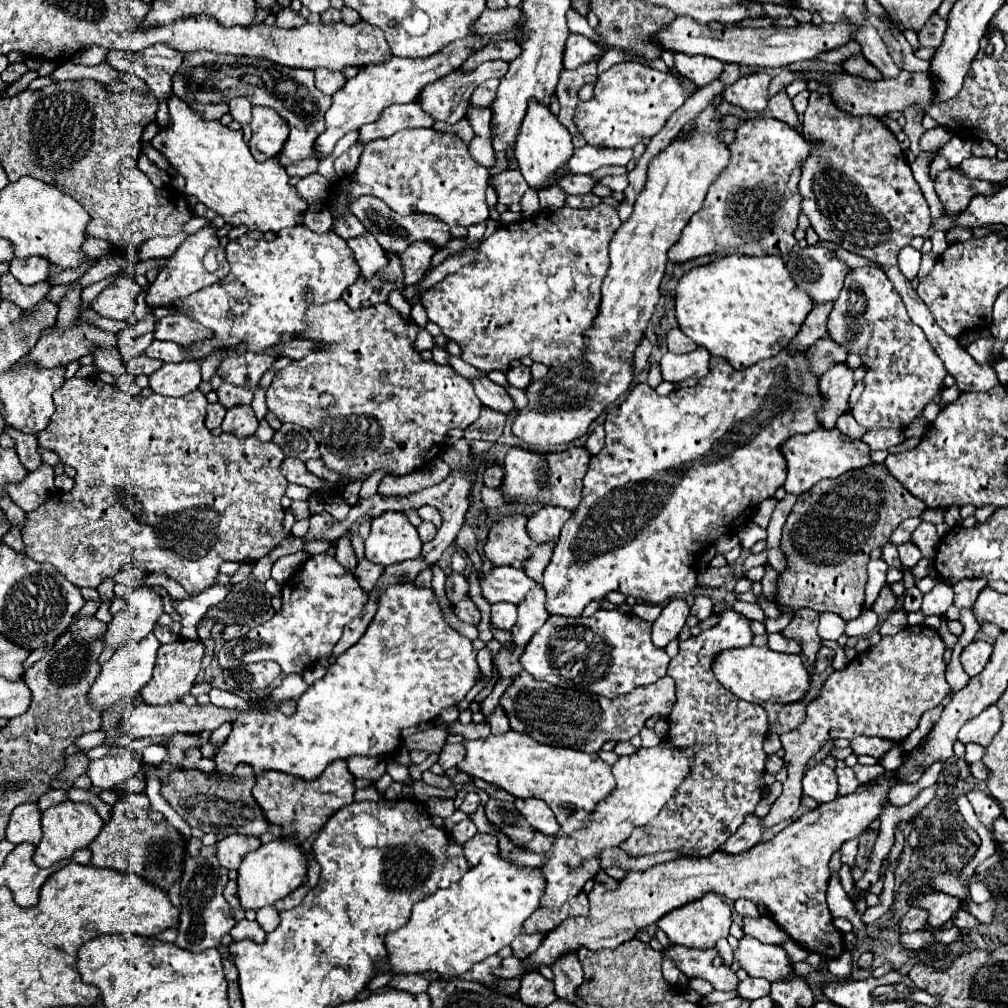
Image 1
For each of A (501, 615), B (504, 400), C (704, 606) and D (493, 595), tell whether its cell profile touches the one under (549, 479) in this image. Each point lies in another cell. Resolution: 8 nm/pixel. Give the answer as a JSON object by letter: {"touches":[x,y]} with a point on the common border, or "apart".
{"A":"apart","B":"apart","C":"apart","D":"apart"}

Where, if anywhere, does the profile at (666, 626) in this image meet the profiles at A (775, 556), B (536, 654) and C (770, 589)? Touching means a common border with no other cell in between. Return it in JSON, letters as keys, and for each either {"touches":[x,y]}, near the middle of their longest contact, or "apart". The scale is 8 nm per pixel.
{"A":"apart","B":{"touches":[653,642]},"C":"apart"}

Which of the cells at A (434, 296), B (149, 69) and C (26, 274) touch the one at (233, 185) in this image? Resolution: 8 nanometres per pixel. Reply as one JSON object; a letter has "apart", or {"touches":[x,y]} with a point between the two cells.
{"A":"apart","B":{"touches":[168,112]},"C":"apart"}

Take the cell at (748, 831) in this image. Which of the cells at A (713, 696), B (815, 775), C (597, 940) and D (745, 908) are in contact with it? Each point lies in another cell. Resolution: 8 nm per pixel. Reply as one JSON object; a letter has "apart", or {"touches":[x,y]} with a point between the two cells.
{"A":{"touches":[736,829]},"B":"apart","C":{"touches":[739,852]},"D":"apart"}

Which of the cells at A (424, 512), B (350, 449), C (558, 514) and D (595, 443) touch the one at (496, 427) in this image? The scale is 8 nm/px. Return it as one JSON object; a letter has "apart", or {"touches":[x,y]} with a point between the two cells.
{"A":"apart","B":{"touches":[476,419]},"C":"apart","D":"apart"}

